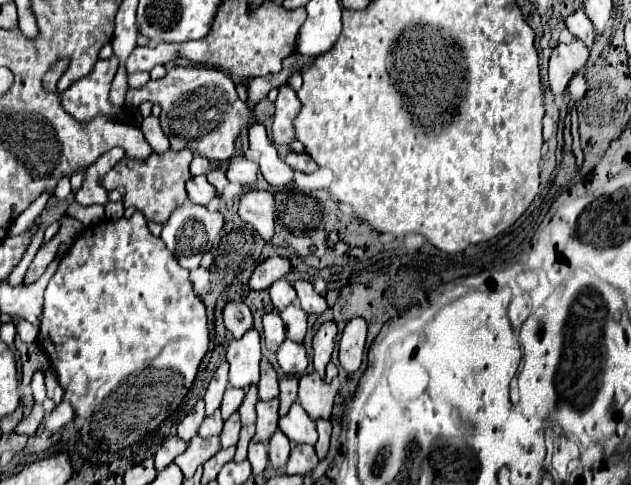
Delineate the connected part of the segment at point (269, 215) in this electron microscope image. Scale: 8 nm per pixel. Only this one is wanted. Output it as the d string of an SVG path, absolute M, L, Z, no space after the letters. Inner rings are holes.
M249 189L239 199L239 217L251 225L265 241L273 237L275 229L275 201L273 195L259 189Z

